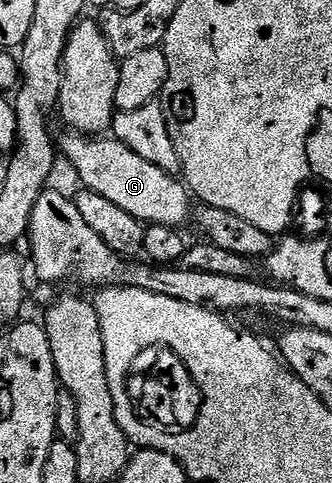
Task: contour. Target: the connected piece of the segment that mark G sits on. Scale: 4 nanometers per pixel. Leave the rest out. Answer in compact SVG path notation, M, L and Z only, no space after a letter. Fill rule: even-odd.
M65 134L69 136L60 137L59 152L62 157L69 159L71 167L77 171L77 176L82 180L84 191L99 194L99 198L107 198L111 202L115 202L115 206L127 210L127 214L131 214L131 218L140 220L146 226L161 224L164 228L180 229L181 224L190 223L191 208L189 212L190 193L187 191L186 185L174 173L159 170L159 166L151 166L151 162L147 162L147 158L143 158L139 154L135 154L125 145L124 139L105 140L109 138L90 138L84 134Z

